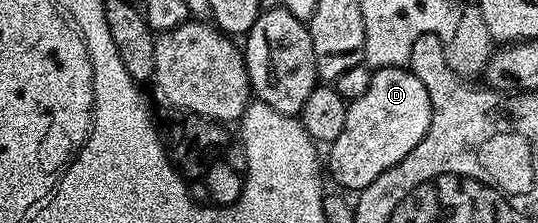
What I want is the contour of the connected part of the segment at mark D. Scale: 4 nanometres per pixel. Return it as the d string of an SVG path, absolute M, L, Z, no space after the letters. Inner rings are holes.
M408 66L376 68L371 85L367 85L367 93L349 103L343 133L339 133L339 137L335 137L328 148L328 174L330 171L334 181L346 187L341 189L359 193L371 185L375 177L399 165L399 161L403 161L403 157L407 157L407 153L411 153L411 149L423 141L431 125L432 112L431 97L427 97L423 81L419 81L419 77L415 77Z

